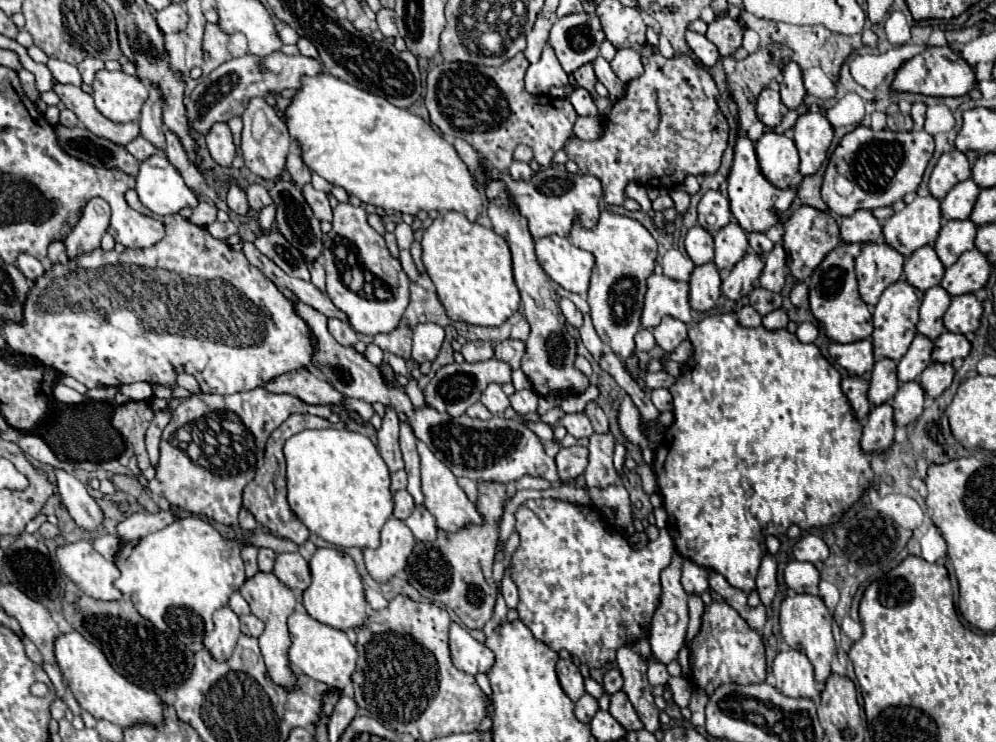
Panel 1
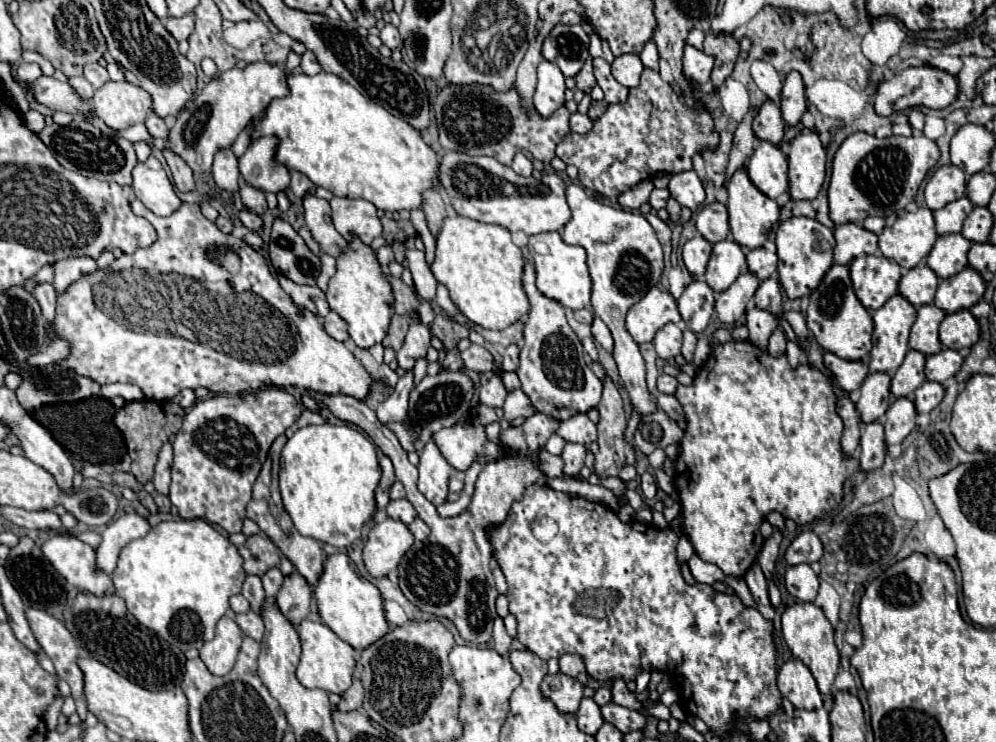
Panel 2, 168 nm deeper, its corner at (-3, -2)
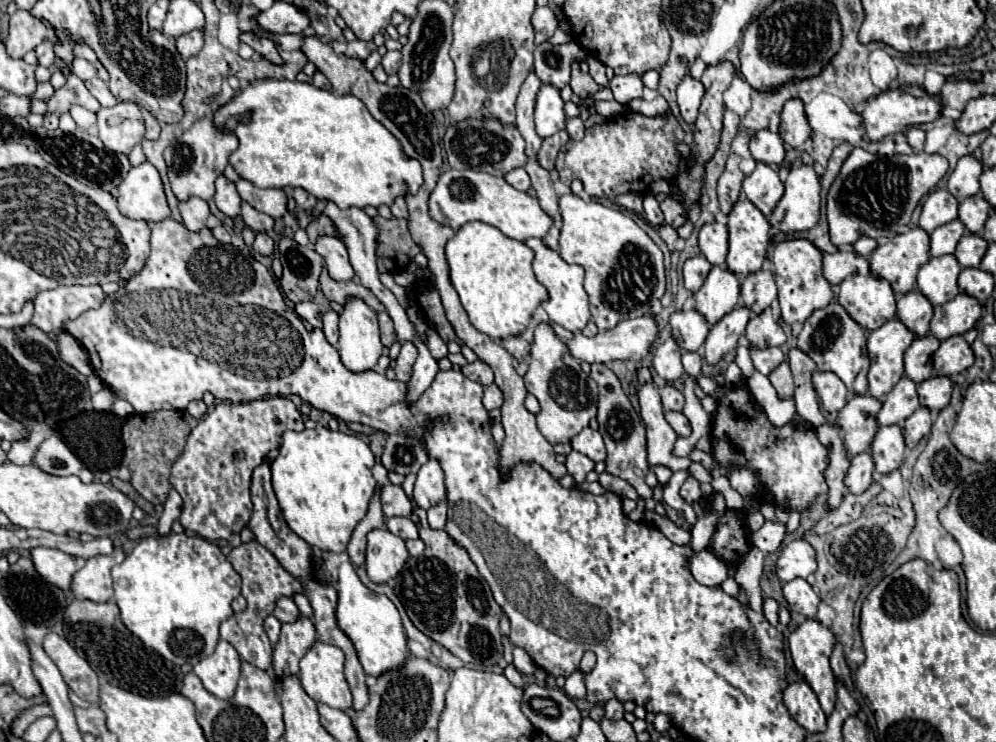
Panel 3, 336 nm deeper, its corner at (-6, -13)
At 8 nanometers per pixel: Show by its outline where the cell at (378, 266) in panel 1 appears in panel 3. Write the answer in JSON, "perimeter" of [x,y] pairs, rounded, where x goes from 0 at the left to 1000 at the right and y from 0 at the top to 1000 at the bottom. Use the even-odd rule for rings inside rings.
{"perimeter":[[[351,402],[341,423],[339,474],[343,491],[353,501],[373,499],[384,480],[378,420],[359,402]]]}

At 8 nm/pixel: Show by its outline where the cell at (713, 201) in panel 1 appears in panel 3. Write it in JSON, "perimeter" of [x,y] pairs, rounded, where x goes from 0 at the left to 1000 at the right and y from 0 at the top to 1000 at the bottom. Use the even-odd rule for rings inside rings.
{"perimeter":[[[721,299],[709,302],[701,315],[701,332],[703,332],[703,342],[715,358],[729,358],[731,307],[727,302],[721,302]]]}

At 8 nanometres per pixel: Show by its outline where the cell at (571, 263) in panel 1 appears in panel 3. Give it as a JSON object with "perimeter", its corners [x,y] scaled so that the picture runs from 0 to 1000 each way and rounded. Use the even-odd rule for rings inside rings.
{"perimeter":[[[530,321],[528,332],[532,332],[538,340],[536,367],[538,367],[538,375],[550,388],[550,396],[552,396],[552,404],[544,410],[544,415],[548,418],[552,434],[558,434],[558,437],[566,439],[572,447],[586,445],[586,439],[592,431],[590,396],[588,396],[588,391],[584,385],[584,380],[586,380],[586,364],[582,358],[578,358],[578,356],[568,356],[562,348],[562,342],[556,340],[556,337],[552,337],[552,334],[548,334],[542,321]]]}

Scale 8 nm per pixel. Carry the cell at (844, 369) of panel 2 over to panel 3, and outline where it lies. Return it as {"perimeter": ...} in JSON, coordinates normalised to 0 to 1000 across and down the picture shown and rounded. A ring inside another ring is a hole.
{"perimeter":[[[817,501],[815,504],[815,520],[821,531],[825,553],[831,558],[843,555],[847,550],[847,544],[851,542],[849,520],[835,501]]]}

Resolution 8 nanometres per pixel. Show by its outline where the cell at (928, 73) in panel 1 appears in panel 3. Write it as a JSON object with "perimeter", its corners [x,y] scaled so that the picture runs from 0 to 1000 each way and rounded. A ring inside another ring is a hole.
{"perimeter":[[[912,116],[908,124],[890,121],[890,124],[882,127],[880,132],[876,132],[873,137],[869,137],[869,146],[863,154],[865,156],[865,170],[867,170],[867,186],[871,186],[873,191],[882,191],[892,181],[910,175],[912,170],[938,164],[944,156],[944,146],[946,146],[944,137],[922,116]]]}

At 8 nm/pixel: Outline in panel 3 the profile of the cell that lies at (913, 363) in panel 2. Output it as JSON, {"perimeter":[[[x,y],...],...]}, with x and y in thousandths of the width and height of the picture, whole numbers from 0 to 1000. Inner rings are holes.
{"perimeter":[[[908,507],[890,534],[884,555],[880,558],[880,566],[884,574],[906,571],[922,550],[924,550],[924,542],[922,542],[922,531],[920,531],[920,518]]]}

